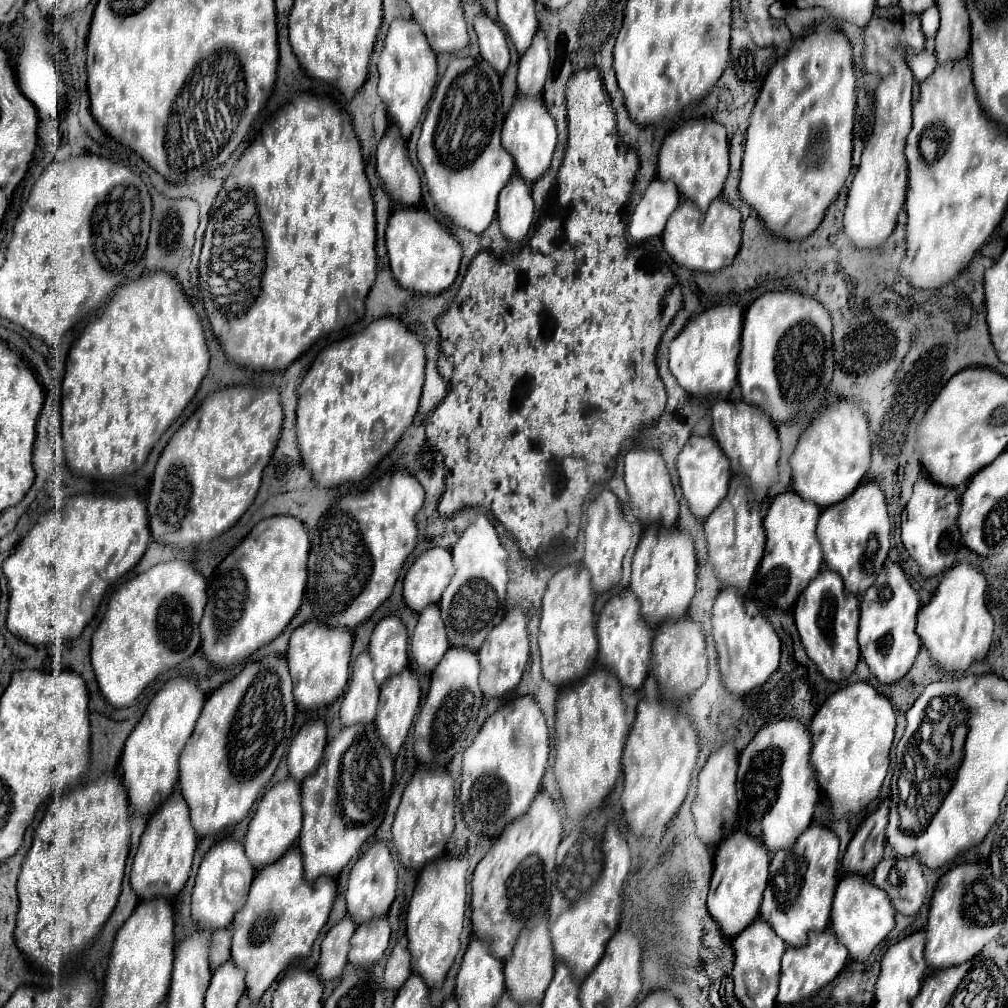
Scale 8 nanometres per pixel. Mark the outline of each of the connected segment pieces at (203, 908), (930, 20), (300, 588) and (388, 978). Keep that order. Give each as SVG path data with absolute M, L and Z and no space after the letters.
M225 838L217 842L203 858L199 872L195 876L195 888L191 896L191 912L193 918L201 926L209 926L211 930L227 928L233 922L235 912L245 904L245 894L253 882L255 870L245 856L243 844L235 838Z
M937 6L929 8L921 16L921 22L923 22L923 34L925 34L925 38L933 38L935 32L937 32L937 28L939 28L939 10L937 10Z
M271 516L261 520L245 536L245 540L217 566L209 580L207 606L201 620L201 650L209 662L215 662L223 668L239 664L257 648L269 644L285 630L303 600L307 584L307 554L309 536L305 526L293 516Z
M399 938L395 948L391 950L391 956L387 960L385 966L385 986L391 990L399 990L403 986L403 982L409 978L411 974L411 954L407 950L407 938Z

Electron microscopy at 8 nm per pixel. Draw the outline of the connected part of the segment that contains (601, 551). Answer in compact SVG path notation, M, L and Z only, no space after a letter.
M603 490L595 496L595 500L587 508L587 526L585 526L585 556L583 556L583 566L591 574L591 584L597 594L609 590L615 586L621 578L621 562L623 556L629 548L629 538L631 538L631 526L623 516L621 504L617 496L609 490Z

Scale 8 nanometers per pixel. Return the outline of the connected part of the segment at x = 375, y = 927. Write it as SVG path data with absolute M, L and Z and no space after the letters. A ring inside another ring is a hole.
M381 916L373 922L359 924L353 934L349 962L357 966L371 966L377 960L381 960L381 956L389 946L389 934L391 928L387 916Z

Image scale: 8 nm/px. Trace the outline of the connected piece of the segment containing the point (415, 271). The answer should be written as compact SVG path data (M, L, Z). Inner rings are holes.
M395 208L387 224L385 242L391 272L405 290L413 290L419 294L439 294L445 288L449 288L457 278L461 246L455 240L455 236L445 226L441 226L425 208Z

